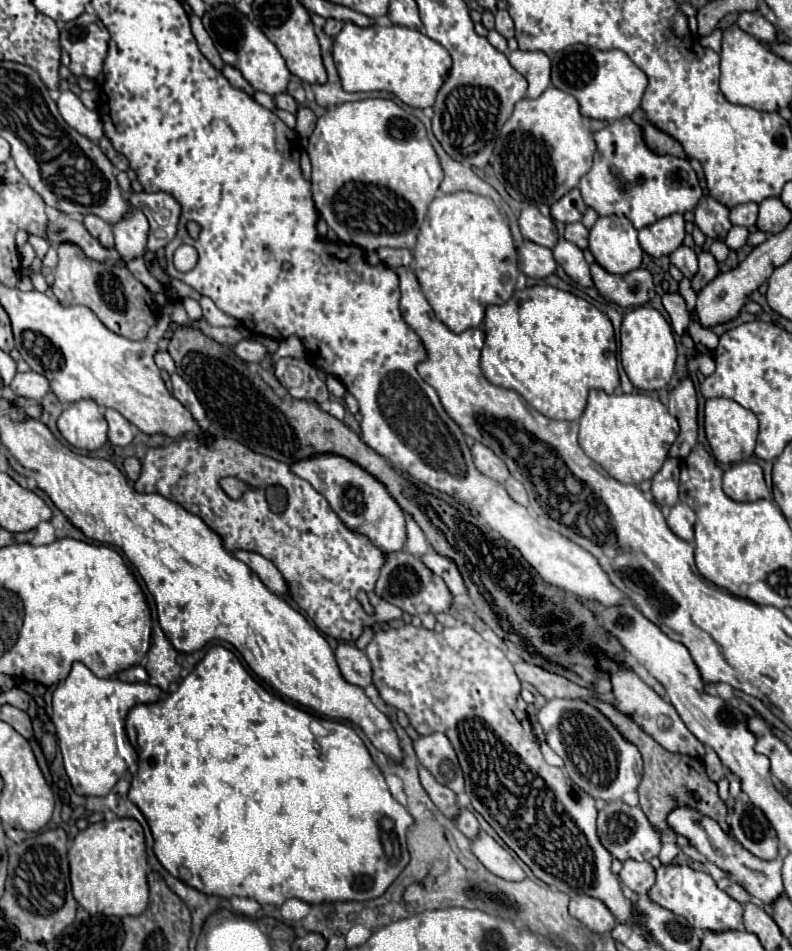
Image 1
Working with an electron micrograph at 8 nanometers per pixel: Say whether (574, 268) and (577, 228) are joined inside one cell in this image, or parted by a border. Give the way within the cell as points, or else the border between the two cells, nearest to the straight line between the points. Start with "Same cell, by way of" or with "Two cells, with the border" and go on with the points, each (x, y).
Two cells, with the border (562, 235), (565, 240), (568, 240), (569, 242), (576, 244), (583, 251)

